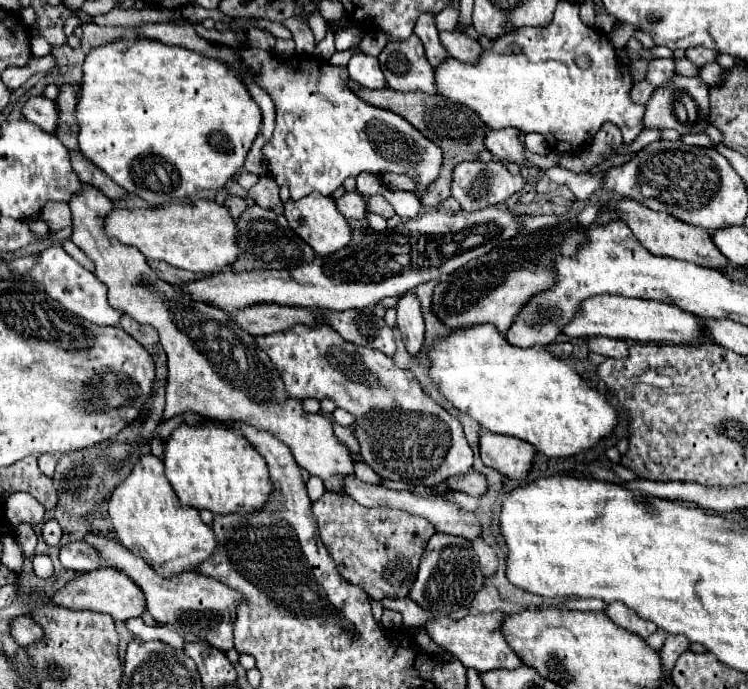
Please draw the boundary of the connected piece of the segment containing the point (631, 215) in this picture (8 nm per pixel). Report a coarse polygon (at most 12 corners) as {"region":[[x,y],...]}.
{"region":[[632,199],[610,203],[654,255],[722,269],[706,229]]}

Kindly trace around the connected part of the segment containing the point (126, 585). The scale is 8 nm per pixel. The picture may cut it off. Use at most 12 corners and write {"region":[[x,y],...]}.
{"region":[[114,567],[82,573],[50,599],[68,609],[140,617],[142,589]]}

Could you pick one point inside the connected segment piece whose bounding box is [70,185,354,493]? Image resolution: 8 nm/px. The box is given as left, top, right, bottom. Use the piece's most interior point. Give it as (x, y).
(214, 368)

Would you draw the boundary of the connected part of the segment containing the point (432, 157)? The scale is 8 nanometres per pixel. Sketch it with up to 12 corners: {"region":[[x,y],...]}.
{"region":[[240,49],[274,99],[262,153],[292,199],[362,171],[414,177],[442,149],[358,99],[346,67]]}

